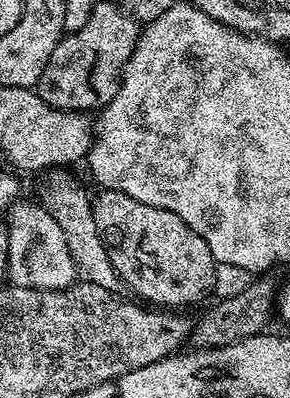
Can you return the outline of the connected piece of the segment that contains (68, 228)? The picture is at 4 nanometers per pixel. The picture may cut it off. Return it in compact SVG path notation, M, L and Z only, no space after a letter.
M53 170L44 177L46 180L41 188L40 203L51 214L51 218L59 222L59 230L63 230L63 238L67 238L67 250L75 262L80 279L95 286L103 286L103 290L108 292L120 293L123 281L115 266L111 266L105 244L95 226L93 200L81 189L80 182L69 172L72 171Z

